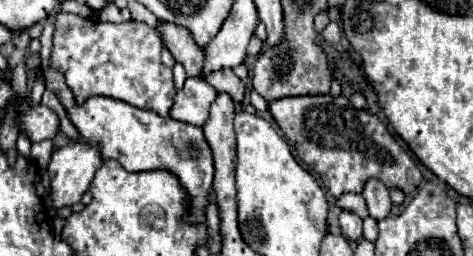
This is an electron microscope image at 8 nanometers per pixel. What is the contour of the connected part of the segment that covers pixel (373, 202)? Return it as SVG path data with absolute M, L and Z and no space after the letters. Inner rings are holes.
M369 180L365 184L365 190L363 190L363 196L367 200L367 206L369 206L369 216L377 222L385 220L391 212L391 198L389 198L389 190L385 188L385 184L381 180Z

